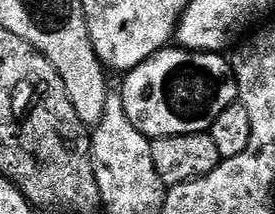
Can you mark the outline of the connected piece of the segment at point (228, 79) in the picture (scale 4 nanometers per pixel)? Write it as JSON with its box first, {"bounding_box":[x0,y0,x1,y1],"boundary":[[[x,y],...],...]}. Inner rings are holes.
{"bounding_box":[123,44,239,138],"boundary":[[[178,44],[168,45],[137,68],[126,71],[123,82],[123,107],[129,120],[148,138],[170,134],[202,134],[239,98],[239,82],[230,61],[213,50],[189,50]]]}

